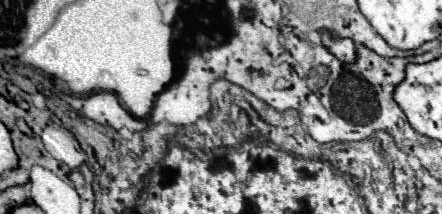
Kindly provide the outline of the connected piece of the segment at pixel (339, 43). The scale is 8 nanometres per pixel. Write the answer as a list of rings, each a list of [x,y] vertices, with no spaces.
[[[322,29],[322,31],[318,31],[318,33],[320,33],[320,39],[322,39],[322,45],[324,45],[332,55],[336,55],[340,61],[352,63],[352,61],[356,59],[356,47],[354,47],[354,41],[352,41],[352,39],[336,37],[336,35],[330,33],[328,29]]]

